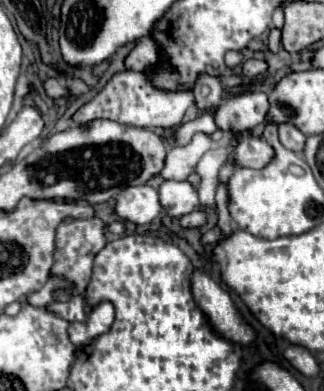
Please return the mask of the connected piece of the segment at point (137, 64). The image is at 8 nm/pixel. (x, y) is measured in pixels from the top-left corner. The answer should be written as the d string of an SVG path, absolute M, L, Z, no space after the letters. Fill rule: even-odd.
M140 38L134 46L134 50L126 56L124 64L126 70L136 70L136 72L144 72L148 68L152 68L152 64L158 60L158 52L156 52L156 44L152 38Z

